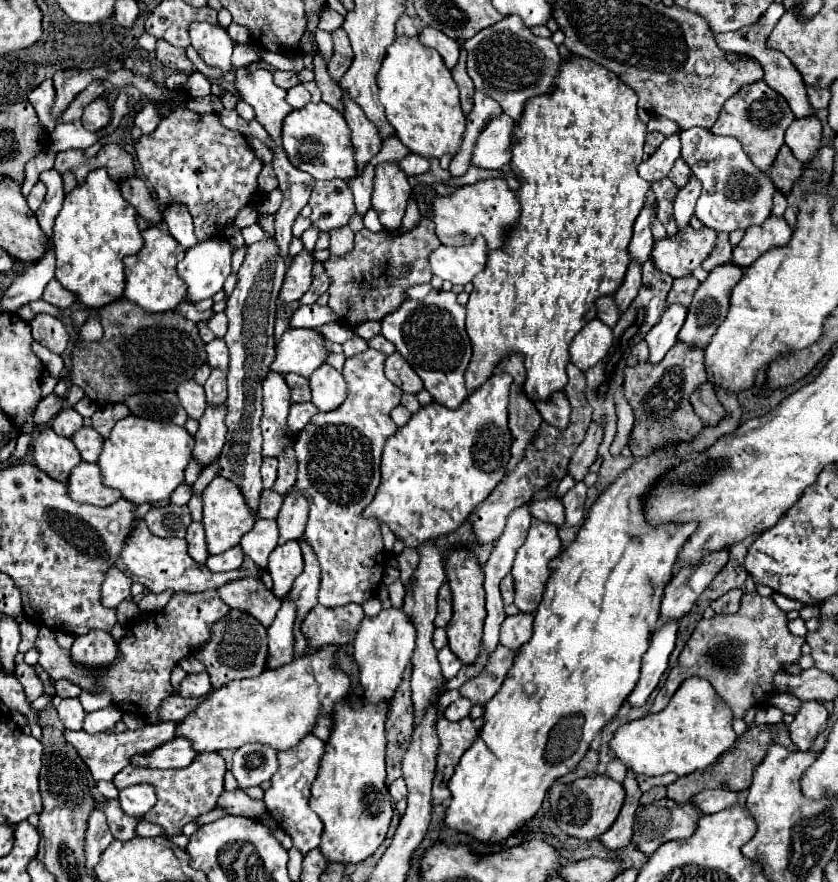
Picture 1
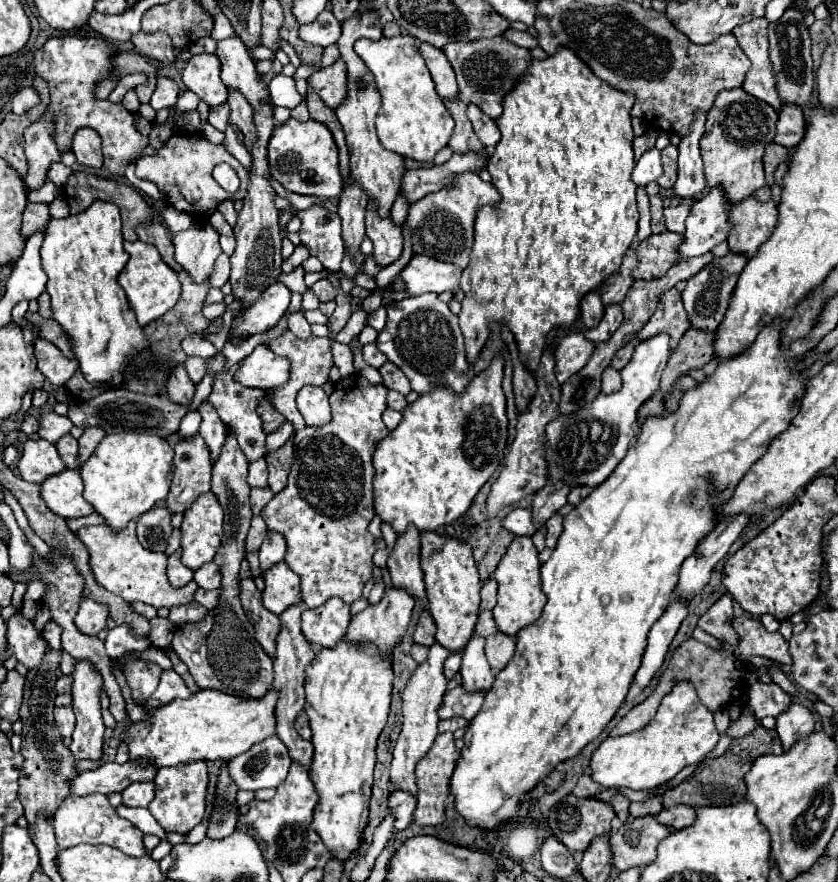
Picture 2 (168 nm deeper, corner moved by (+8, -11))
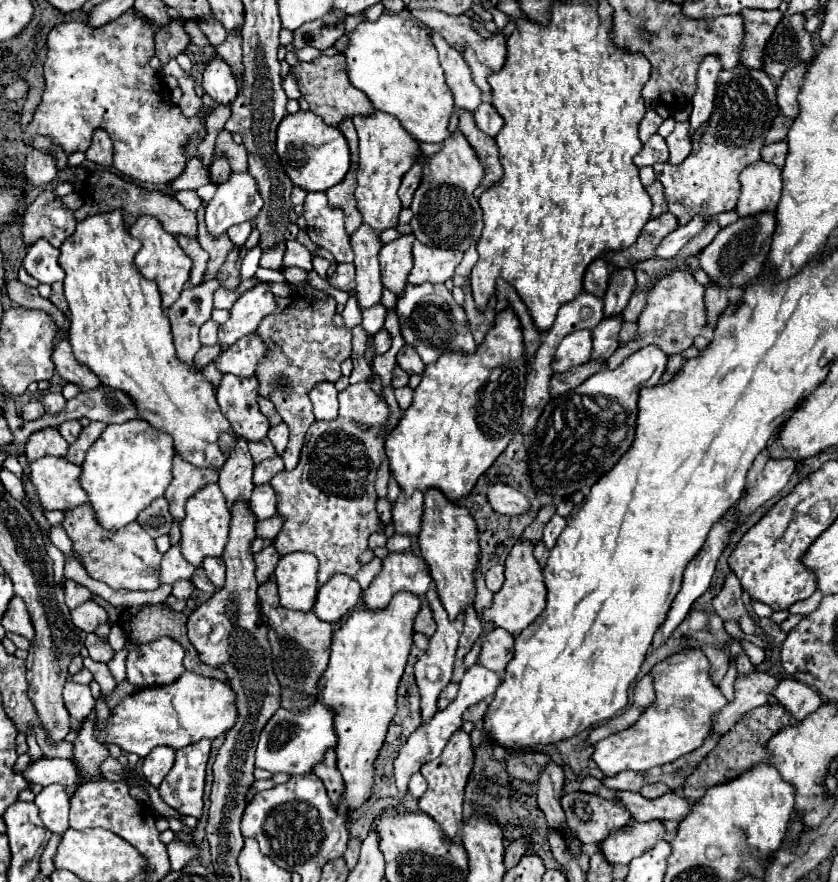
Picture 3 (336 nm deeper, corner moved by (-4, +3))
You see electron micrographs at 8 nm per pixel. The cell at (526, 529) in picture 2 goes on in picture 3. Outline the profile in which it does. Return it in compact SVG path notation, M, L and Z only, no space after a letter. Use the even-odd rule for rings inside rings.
M504 484L490 486L488 500L490 500L492 508L504 516L520 516L532 508L528 498L522 492L514 490L510 486L504 486Z

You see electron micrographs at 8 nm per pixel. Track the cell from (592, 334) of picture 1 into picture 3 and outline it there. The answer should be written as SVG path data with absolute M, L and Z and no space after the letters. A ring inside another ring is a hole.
M576 330L568 334L562 344L558 346L554 360L552 360L552 370L554 372L566 372L578 364L584 364L590 360L592 354L592 332L590 330Z

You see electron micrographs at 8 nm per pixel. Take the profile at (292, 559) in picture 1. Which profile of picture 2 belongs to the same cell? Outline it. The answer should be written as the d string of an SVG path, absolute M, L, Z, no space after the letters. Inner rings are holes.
M284 562L274 564L268 572L264 572L266 588L262 592L262 600L266 610L280 616L288 606L302 602L300 598L300 576L292 572Z

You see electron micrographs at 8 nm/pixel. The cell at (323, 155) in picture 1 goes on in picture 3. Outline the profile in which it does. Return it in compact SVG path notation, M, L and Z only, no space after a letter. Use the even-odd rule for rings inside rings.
M298 110L296 114L288 114L280 122L276 152L286 174L294 180L294 184L308 192L324 192L340 184L346 172L350 170L350 148L344 134L338 128L326 124L320 116L310 110Z

